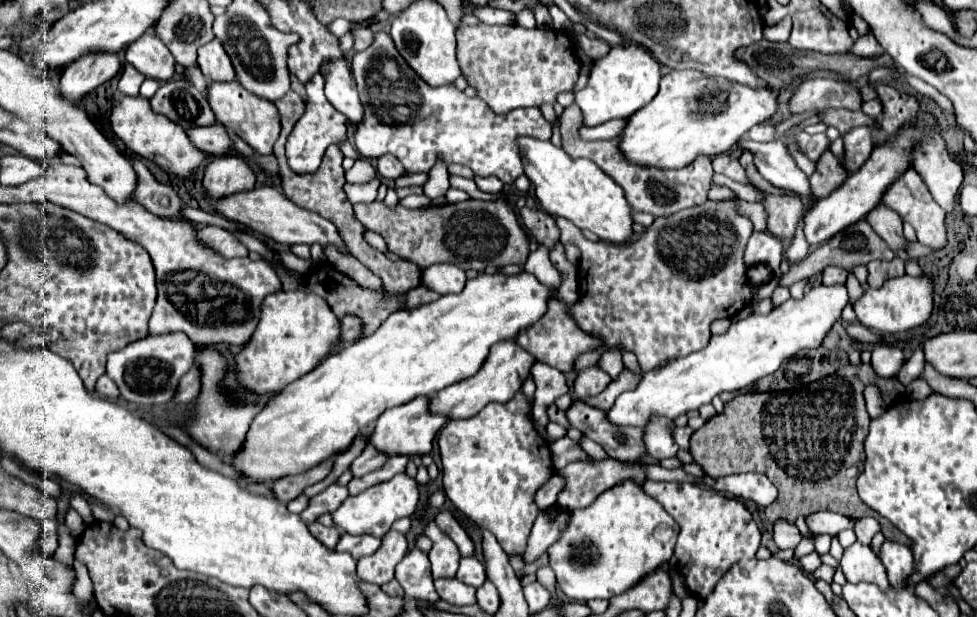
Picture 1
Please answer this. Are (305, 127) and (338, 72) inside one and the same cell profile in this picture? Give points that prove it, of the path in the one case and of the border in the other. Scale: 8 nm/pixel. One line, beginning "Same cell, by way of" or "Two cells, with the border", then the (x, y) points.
Two cells, with the border (320, 71), (325, 78), (324, 92), (326, 100), (336, 110), (346, 115), (349, 124)

